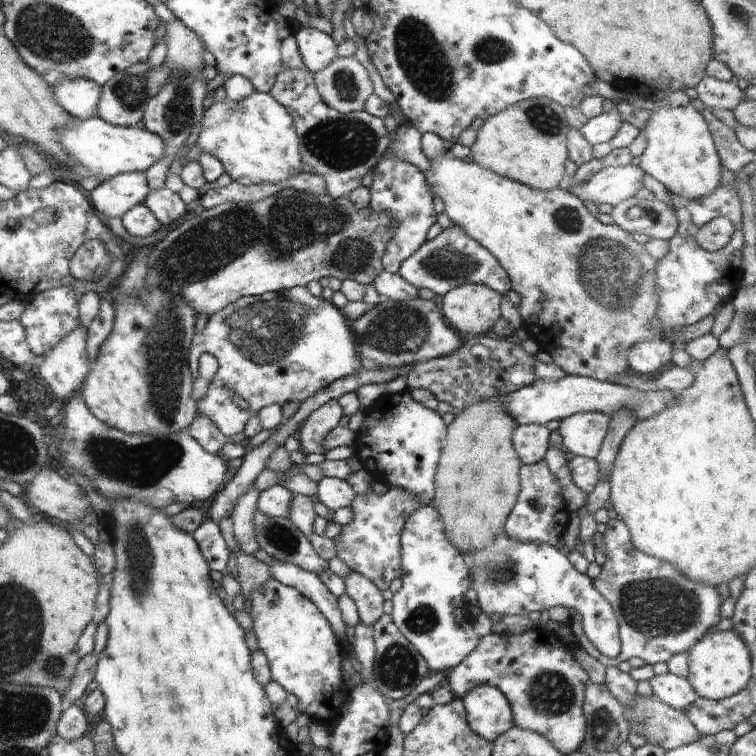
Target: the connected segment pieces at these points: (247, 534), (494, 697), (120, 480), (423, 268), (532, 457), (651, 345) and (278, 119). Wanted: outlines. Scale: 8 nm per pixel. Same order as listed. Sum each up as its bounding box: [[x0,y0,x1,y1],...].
[[229,484,260,555],[461,686,515,743],[62,392,227,510],[398,225,512,298],[512,425,551,465],[628,338,672,375],[196,92,302,186]]

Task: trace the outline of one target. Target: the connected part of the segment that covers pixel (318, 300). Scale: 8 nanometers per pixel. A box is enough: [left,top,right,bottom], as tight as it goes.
[189,287,362,437]

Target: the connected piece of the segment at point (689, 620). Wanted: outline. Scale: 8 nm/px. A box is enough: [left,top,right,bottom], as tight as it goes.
[569,519,722,667]

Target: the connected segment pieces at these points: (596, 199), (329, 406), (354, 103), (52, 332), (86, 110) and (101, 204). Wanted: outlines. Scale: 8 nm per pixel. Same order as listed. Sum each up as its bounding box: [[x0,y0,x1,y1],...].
[[564,163,644,207],[297,399,343,455],[314,57,373,113],[20,286,81,356],[50,79,102,117],[89,172,149,220]]

